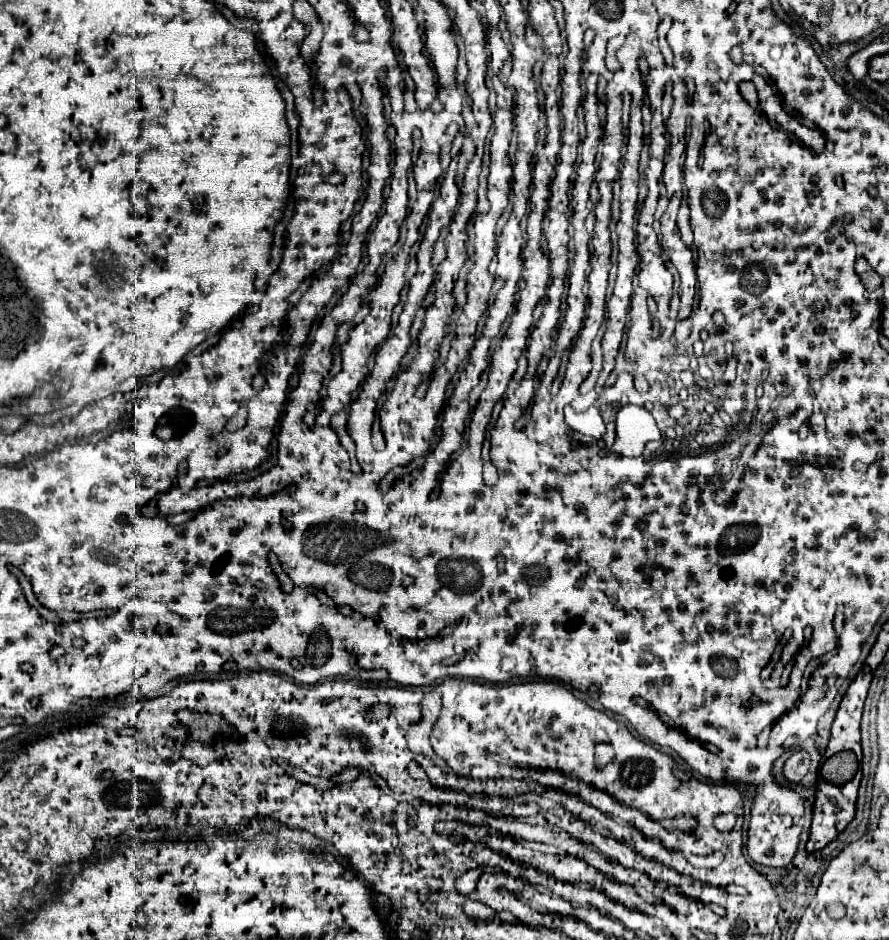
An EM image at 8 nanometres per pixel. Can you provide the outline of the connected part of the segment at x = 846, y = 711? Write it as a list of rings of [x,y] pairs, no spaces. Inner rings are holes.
[[[862,671],[848,687],[836,711],[836,719],[832,723],[832,733],[830,733],[830,743],[824,755],[834,755],[846,749],[860,753],[860,717],[862,717],[862,707],[864,707],[864,699],[866,699],[871,680],[872,674]]]

